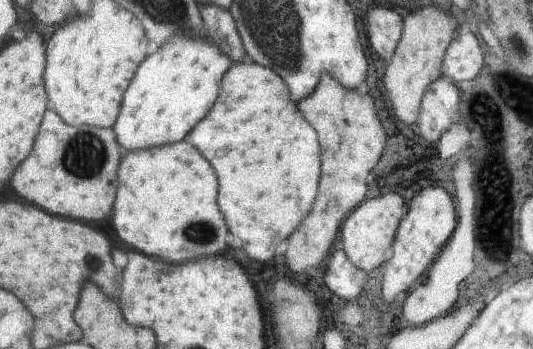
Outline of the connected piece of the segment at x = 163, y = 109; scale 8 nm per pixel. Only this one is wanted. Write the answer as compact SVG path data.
M208 35L171 37L142 61L130 80L112 127L116 141L129 152L187 139L192 128L213 108L222 78L233 64Z

